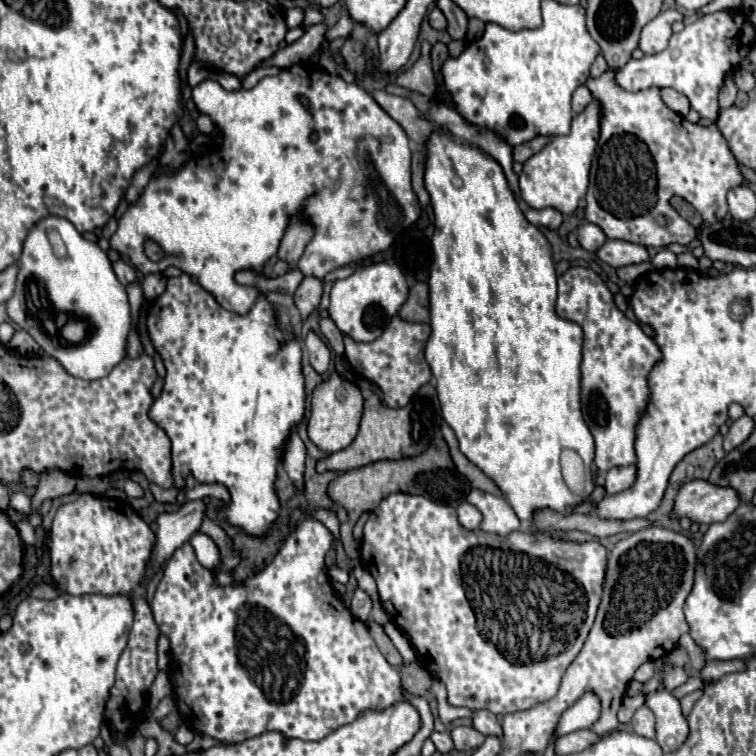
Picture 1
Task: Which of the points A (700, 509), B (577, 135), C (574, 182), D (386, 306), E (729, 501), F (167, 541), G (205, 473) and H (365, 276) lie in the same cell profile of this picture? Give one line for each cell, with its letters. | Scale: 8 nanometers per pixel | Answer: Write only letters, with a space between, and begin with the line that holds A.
A E
B C
D H
F
G

